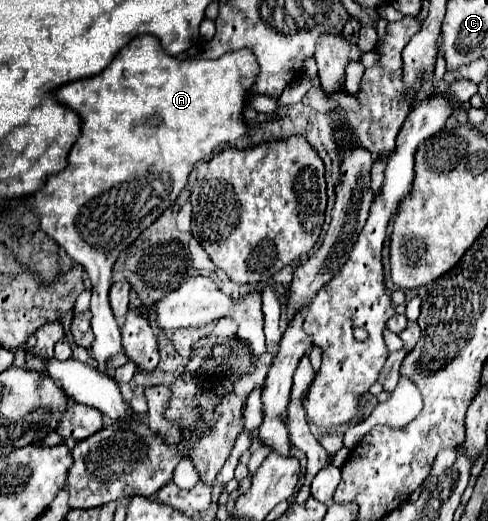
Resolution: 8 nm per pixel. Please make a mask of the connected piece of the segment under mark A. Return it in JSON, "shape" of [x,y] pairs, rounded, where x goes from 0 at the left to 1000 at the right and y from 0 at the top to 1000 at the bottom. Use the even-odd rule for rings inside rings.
{"shape":[[[289,67],[273,75],[199,148],[150,155],[113,179],[121,198],[166,221],[166,259],[141,294],[137,324],[100,340],[84,367],[55,378],[55,390],[64,390],[64,405],[84,420],[84,440],[113,459],[154,505],[174,512],[174,524],[182,524],[186,628],[195,639],[186,678],[203,693],[203,716],[232,720],[219,704],[219,689],[248,674],[248,635],[219,570],[227,551],[227,512],[240,489],[260,478],[342,397],[350,397],[383,355],[383,340],[404,309],[428,301],[445,278],[477,274],[502,255],[506,240],[498,213],[510,198],[527,144],[531,125],[510,94],[461,102],[441,117],[367,117],[330,94],[322,71]]]}

